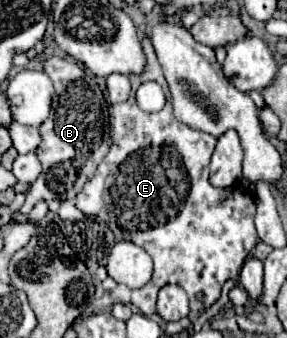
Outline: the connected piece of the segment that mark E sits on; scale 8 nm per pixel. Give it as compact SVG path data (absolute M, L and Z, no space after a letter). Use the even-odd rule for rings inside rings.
M148 38L142 40L142 48L148 58L146 72L142 76L130 76L132 94L126 102L110 106L110 136L112 136L110 152L100 162L94 178L86 182L86 186L76 196L74 202L76 202L76 208L82 210L86 216L100 216L110 226L116 240L130 240L142 246L150 254L154 262L154 274L146 286L132 290L132 304L142 314L152 316L156 312L158 290L166 284L182 286L190 298L190 310L200 312L200 310L208 310L220 298L220 290L226 280L238 280L242 264L246 262L250 250L258 242L256 228L254 228L256 196L250 190L246 190L242 184L234 184L228 188L216 188L210 184L208 160L216 146L216 138L212 134L192 130L190 126L174 118L170 90L166 86L162 68L156 60L154 48L150 46ZM146 80L158 82L166 94L166 106L160 112L150 114L140 110L136 104L134 92Z

